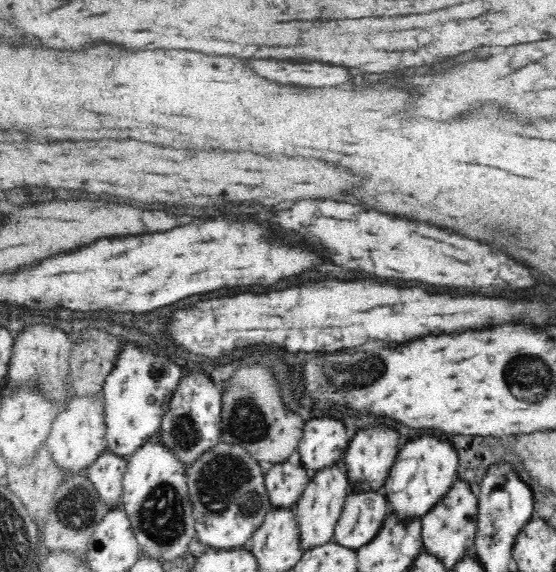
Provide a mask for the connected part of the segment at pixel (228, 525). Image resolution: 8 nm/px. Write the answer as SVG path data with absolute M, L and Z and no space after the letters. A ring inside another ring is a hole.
M221 442L214 446L209 453L204 454L199 461L185 467L189 486L188 497L193 502L192 513L195 517L198 540L207 549L225 550L229 553L247 548L252 534L263 524L264 518L272 509L269 495L264 486L265 470L262 466L241 447Z

